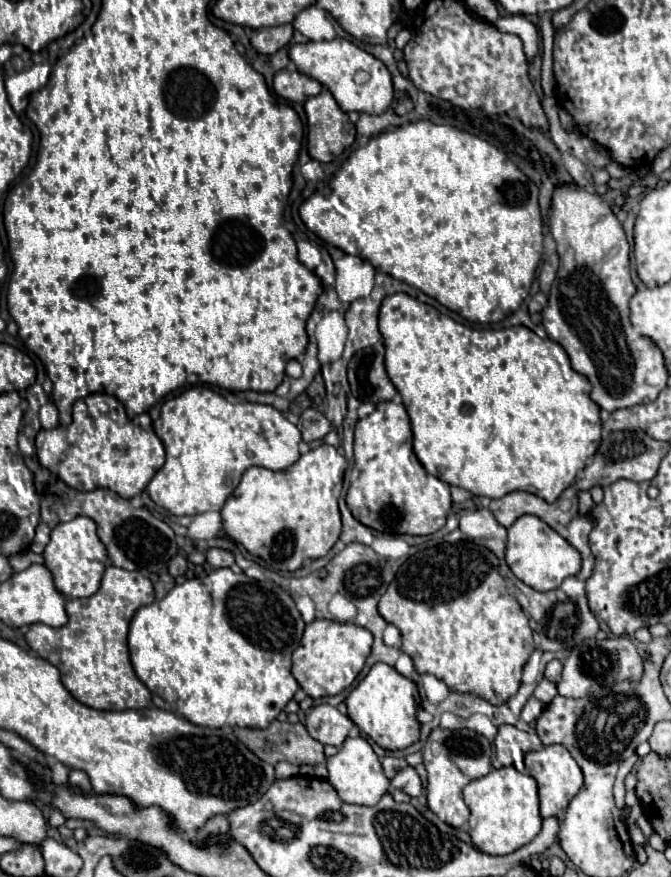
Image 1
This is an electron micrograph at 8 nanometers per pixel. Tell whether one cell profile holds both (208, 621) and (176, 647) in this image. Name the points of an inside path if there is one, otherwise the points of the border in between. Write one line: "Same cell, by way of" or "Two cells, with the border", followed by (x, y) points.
Same cell, by way of (193, 653)

